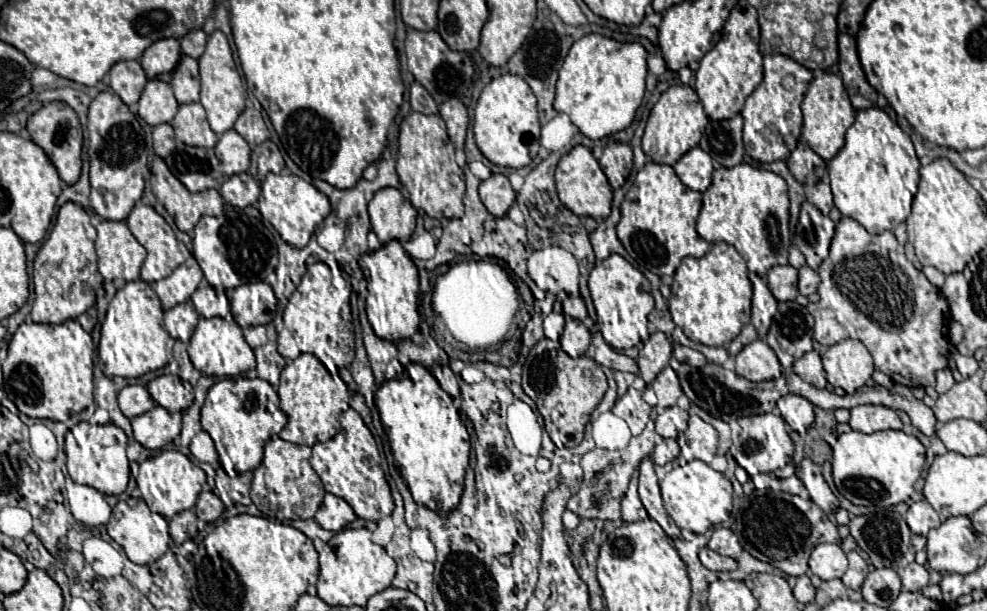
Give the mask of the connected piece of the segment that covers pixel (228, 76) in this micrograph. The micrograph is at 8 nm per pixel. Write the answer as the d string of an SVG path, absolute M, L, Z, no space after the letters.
M214 31L208 37L208 45L204 55L198 59L200 63L200 83L202 83L202 91L200 91L200 103L206 109L208 115L208 123L212 127L212 131L216 135L222 135L226 131L230 131L238 119L238 115L244 111L244 103L246 103L246 89L242 85L242 77L236 71L236 63L232 59L232 51L228 45L228 39L222 31Z

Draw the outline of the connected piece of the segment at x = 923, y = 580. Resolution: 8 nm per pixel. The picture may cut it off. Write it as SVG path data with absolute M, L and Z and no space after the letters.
M910 563L902 573L902 589L904 591L922 591L928 585L928 571L924 565Z

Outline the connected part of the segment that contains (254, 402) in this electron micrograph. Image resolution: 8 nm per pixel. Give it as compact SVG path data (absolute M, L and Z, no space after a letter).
M254 377L224 379L210 387L204 407L202 407L202 428L214 441L220 465L227 469L226 463L232 463L236 472L254 471L262 463L264 443L280 433L287 423L287 417L280 409L278 393L266 381Z

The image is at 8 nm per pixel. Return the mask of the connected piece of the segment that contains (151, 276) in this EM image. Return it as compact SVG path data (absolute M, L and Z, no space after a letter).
M138 203L138 205L132 209L130 217L126 219L126 225L128 225L128 229L132 231L132 235L138 239L138 243L148 251L148 257L146 257L146 261L144 261L144 265L142 265L142 273L140 273L140 277L142 277L144 281L148 281L148 283L168 277L178 265L182 265L184 261L192 256L186 246L176 239L172 227L164 221L164 217L158 215L158 213L156 213L152 207L148 207L148 205Z

